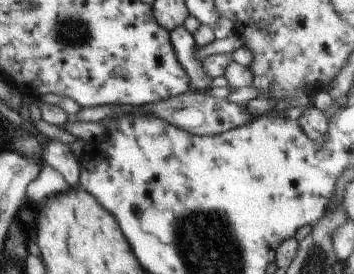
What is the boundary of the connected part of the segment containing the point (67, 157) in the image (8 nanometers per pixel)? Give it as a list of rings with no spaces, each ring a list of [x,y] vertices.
[[[53,140],[42,144],[43,158],[64,176],[71,185],[79,183],[80,168],[77,160],[70,150],[70,144]]]

